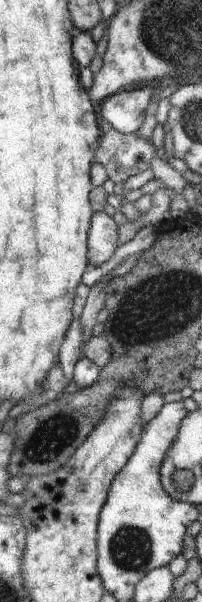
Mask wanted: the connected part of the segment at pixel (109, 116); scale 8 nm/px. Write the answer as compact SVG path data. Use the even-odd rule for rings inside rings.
M151 88L118 92L99 105L98 115L113 130L124 135L133 134L144 124L152 96Z

